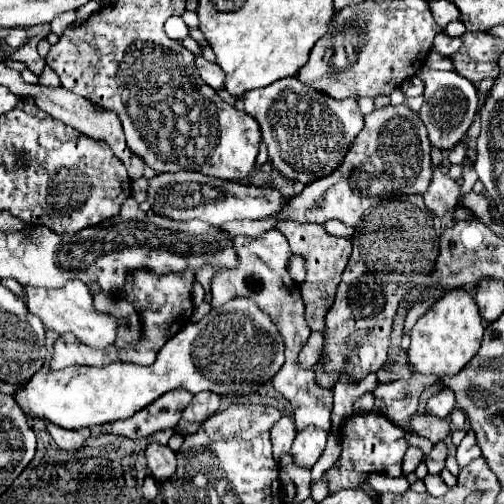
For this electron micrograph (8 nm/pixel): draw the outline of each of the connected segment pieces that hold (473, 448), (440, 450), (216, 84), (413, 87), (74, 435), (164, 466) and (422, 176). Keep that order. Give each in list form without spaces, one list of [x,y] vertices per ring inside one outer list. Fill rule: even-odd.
[[[470,430],[470,432],[464,436],[464,440],[460,442],[460,446],[458,446],[456,460],[458,460],[458,464],[464,468],[464,466],[468,466],[472,460],[476,460],[478,456],[480,456],[480,446],[476,444],[474,432]]]
[[[438,442],[438,444],[434,444],[434,448],[424,456],[424,462],[426,462],[430,474],[438,474],[438,472],[444,470],[446,454],[448,454],[446,444],[444,444],[444,442]]]
[[[196,56],[196,66],[198,66],[198,72],[200,72],[202,80],[208,86],[212,86],[214,90],[224,90],[224,74],[222,74],[218,64],[212,64],[212,62],[204,60],[202,56]]]
[[[414,76],[414,78],[408,78],[406,82],[402,82],[400,90],[404,92],[404,98],[412,98],[412,96],[420,96],[424,92],[424,84],[418,76]]]
[[[48,424],[48,432],[54,438],[54,442],[66,452],[76,452],[78,448],[82,448],[92,434],[90,430],[66,430],[54,424]]]
[[[150,442],[146,448],[146,464],[154,478],[166,482],[176,474],[176,454],[168,446]]]
[[[408,104],[384,106],[364,116],[364,128],[352,140],[342,166],[326,178],[318,178],[304,188],[302,194],[290,200],[290,208],[284,212],[284,220],[302,220],[324,224],[326,220],[340,220],[348,226],[356,226],[360,216],[380,204],[384,198],[394,198],[402,194],[422,194],[428,190],[432,180],[430,162],[430,140],[424,122]],[[322,204],[322,206],[304,206]]]

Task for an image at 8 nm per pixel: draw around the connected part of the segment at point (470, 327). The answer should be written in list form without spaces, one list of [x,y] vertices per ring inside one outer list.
[[[450,290],[450,294],[444,294],[440,300],[436,300],[428,308],[428,312],[414,324],[410,332],[412,342],[408,348],[410,366],[414,366],[420,374],[458,374],[462,366],[466,366],[478,352],[482,334],[484,324],[472,294],[468,290]]]

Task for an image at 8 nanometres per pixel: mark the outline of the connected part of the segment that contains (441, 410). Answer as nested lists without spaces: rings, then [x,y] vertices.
[[[442,388],[438,394],[434,394],[428,400],[426,414],[432,414],[432,416],[438,416],[438,418],[448,418],[450,412],[454,410],[454,404],[456,404],[454,392],[450,392],[448,388]]]

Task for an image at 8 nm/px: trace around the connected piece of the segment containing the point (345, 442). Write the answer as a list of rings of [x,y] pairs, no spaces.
[[[368,412],[368,413],[354,413],[342,426],[342,432],[340,432],[340,438],[342,438],[342,456],[338,460],[338,464],[334,468],[328,470],[328,482],[330,482],[330,492],[336,492],[340,488],[364,488],[368,494],[374,496],[376,500],[376,492],[362,482],[362,472],[384,472],[388,476],[402,476],[402,458],[408,450],[408,442],[406,442],[405,431],[399,426],[394,425],[392,422],[380,413]]]

